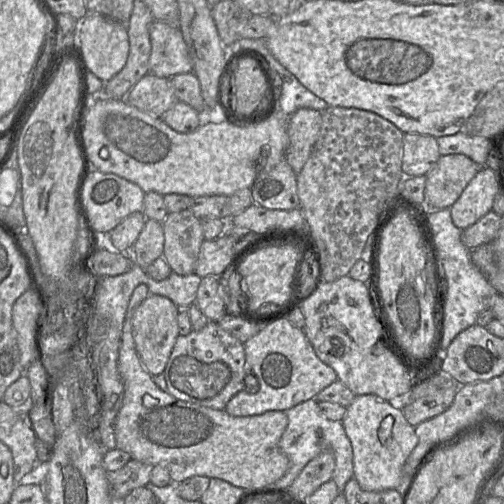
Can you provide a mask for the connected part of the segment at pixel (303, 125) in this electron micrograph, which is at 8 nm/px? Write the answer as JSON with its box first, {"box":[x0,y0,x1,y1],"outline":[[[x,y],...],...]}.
{"box":[285,108,322,174],"outline":[[[300,108],[288,119],[289,145],[285,159],[296,174],[309,159],[322,125],[322,112],[312,108]]]}

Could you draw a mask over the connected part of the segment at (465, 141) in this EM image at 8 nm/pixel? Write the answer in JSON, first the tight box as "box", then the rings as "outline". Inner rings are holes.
{"box":[436,131,497,166],"outline":[[[459,131],[453,135],[436,137],[440,154],[464,154],[479,165],[486,166],[489,154],[495,155],[497,151],[497,138],[470,135],[467,132]]]}

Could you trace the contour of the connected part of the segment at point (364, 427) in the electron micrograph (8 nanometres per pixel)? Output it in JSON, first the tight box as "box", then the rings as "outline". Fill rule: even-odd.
{"box":[342,395,418,491],"outline":[[[357,395],[347,407],[342,424],[353,448],[354,479],[364,491],[383,491],[403,487],[403,466],[418,444],[415,427],[405,418],[403,410],[393,407],[389,401],[375,395]]]}

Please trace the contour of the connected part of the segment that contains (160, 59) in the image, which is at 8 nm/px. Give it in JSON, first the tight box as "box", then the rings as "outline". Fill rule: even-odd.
{"box":[149,20,193,78],"outline":[[[154,20],[149,29],[151,54],[149,73],[171,78],[193,71],[192,60],[177,25]]]}

